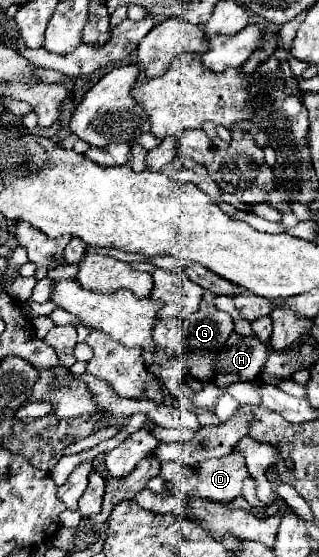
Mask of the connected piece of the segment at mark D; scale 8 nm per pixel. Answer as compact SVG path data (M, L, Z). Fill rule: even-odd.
M232 452L224 458L210 458L194 466L198 476L188 480L190 496L200 496L208 500L230 502L242 494L242 480L248 478L244 456Z

